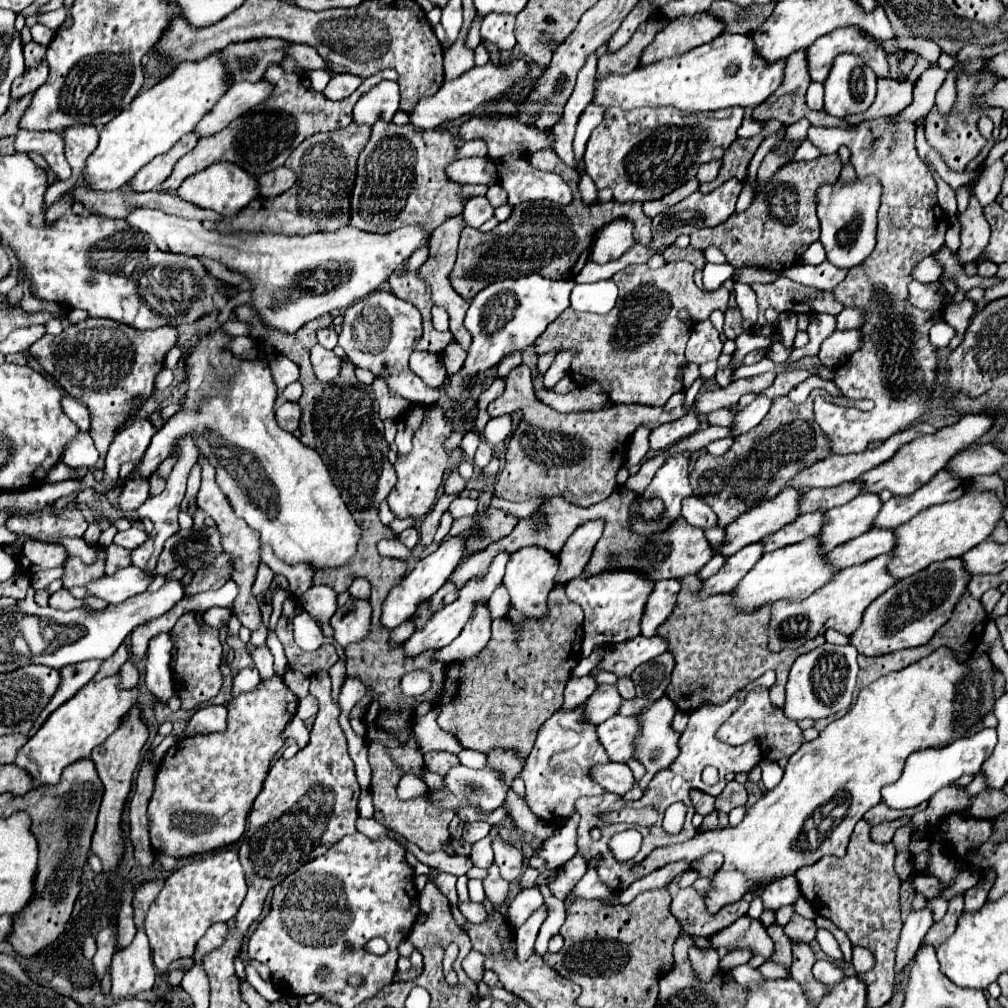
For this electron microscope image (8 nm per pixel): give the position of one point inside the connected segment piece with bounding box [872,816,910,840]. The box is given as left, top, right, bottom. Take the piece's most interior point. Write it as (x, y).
(885, 831)

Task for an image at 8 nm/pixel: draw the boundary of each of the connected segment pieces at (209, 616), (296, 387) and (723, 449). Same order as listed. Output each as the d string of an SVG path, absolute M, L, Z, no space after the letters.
M212 607L203 613L204 622L211 627L227 626L231 612L229 608Z
M292 382L292 384L288 384L282 390L282 398L284 400L290 400L290 402L296 402L300 398L300 394L302 394L302 384L300 382Z
M722 438L722 440L716 440L716 442L710 442L710 444L706 446L706 450L708 450L710 454L718 456L718 454L726 454L730 446L732 446L732 438Z

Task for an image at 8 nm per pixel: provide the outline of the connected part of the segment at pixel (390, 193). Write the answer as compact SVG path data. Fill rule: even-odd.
M378 120L372 126L372 136L358 158L358 176L352 190L352 226L366 232L390 232L406 224L426 224L430 230L444 220L460 216L468 198L486 194L486 186L454 184L446 176L446 166L458 160L458 146L450 130L418 130L414 126L396 126L392 122Z

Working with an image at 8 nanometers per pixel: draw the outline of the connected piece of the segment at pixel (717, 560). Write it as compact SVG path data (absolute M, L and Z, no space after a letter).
M714 554L714 558L698 572L698 576L702 576L702 580L706 580L706 578L710 578L710 576L714 576L718 570L720 570L720 566L724 564L724 556L722 554Z

